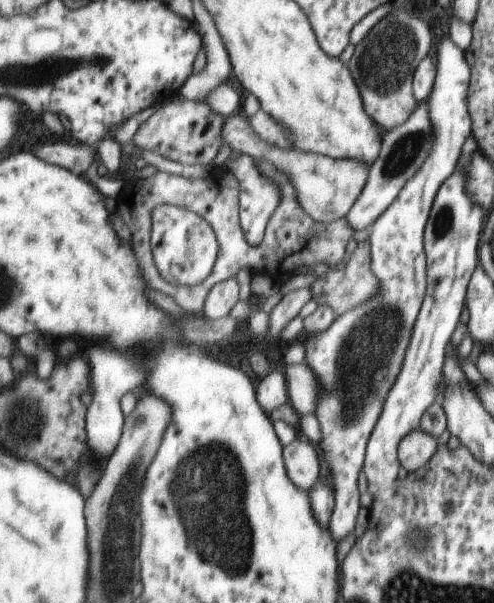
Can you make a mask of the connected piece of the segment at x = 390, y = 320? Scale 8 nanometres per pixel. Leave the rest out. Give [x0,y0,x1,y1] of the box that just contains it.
[301,36,471,541]

